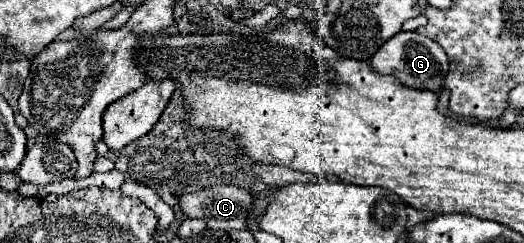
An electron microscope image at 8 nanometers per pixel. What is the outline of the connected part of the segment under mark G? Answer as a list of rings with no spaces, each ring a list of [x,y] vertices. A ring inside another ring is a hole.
[[[401,31],[395,37],[391,37],[391,41],[387,41],[387,45],[383,45],[383,49],[375,53],[375,57],[371,57],[369,65],[373,71],[381,75],[395,75],[395,79],[399,79],[403,85],[411,89],[431,91],[431,93],[439,93],[443,89],[445,77],[449,73],[449,59],[445,51],[433,39],[417,31],[413,33]]]

